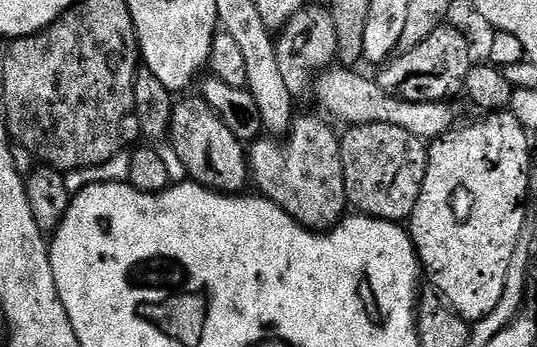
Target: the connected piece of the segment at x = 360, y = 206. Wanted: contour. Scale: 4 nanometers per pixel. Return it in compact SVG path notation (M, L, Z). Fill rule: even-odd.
M350 125L341 136L346 201L355 212L393 223L409 220L428 169L427 144L396 125Z

